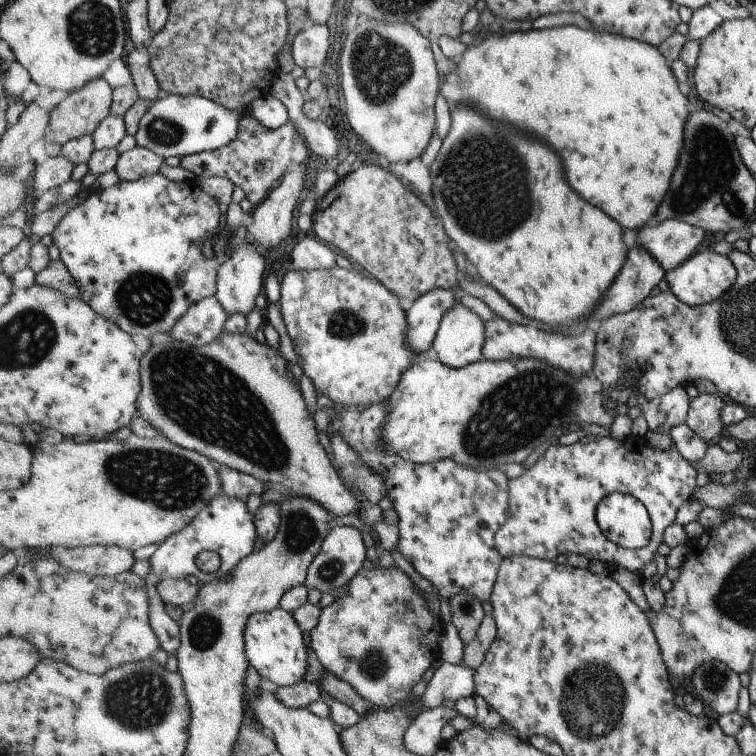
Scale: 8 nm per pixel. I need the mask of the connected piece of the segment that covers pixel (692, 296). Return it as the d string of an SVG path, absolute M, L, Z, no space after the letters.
M707 248L704 252L694 253L675 269L665 273L665 279L668 281L669 290L683 303L690 306L708 305L711 302L718 301L732 286L738 278L738 270L734 268L734 262L730 262L726 256L720 256Z

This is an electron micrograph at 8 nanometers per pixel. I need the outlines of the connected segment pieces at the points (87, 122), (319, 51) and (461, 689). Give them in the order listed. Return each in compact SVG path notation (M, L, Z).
M104 77L90 81L83 89L72 92L63 103L60 103L51 114L51 130L53 141L63 146L71 140L85 134L95 134L100 124L113 114L115 88Z
M310 24L294 37L291 53L295 64L303 68L320 67L328 56L328 26Z
M440 662L421 696L423 710L445 704L446 701L457 701L475 694L475 668L464 663L452 664Z

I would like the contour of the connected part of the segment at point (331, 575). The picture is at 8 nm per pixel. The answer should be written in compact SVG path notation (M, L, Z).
M337 525L333 528L333 532L326 537L320 554L310 566L304 586L307 590L317 588L322 593L333 593L332 588L348 586L349 582L353 580L357 572L363 567L364 558L366 558L366 548L364 548L364 540L362 540L360 530L352 526Z

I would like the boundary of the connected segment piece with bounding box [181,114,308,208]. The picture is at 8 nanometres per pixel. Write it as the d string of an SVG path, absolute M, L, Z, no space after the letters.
M245 114L239 123L237 138L230 146L184 157L181 166L194 172L200 180L208 177L229 178L236 186L240 186L245 192L245 198L255 208L276 188L290 164L302 163L308 159L304 136L295 128L296 125L291 122L272 130L252 115Z

